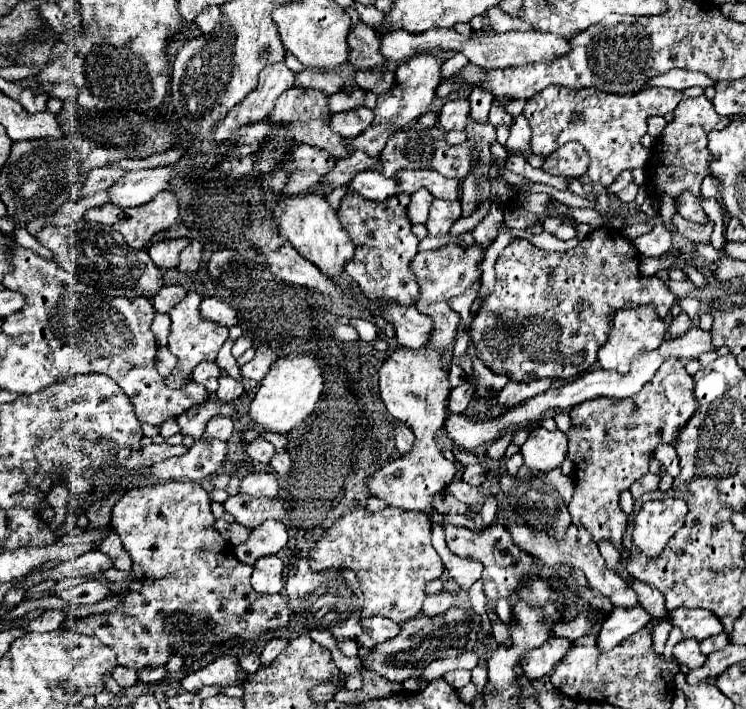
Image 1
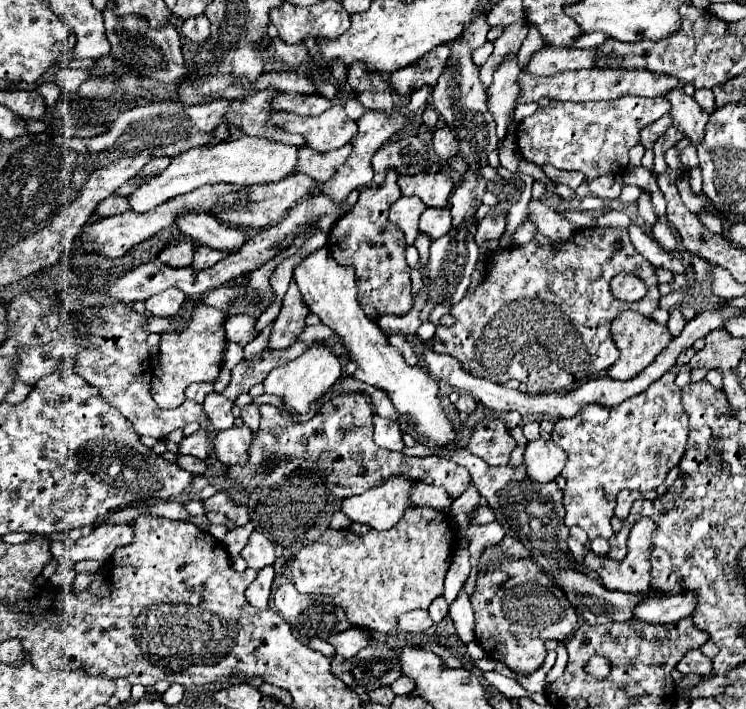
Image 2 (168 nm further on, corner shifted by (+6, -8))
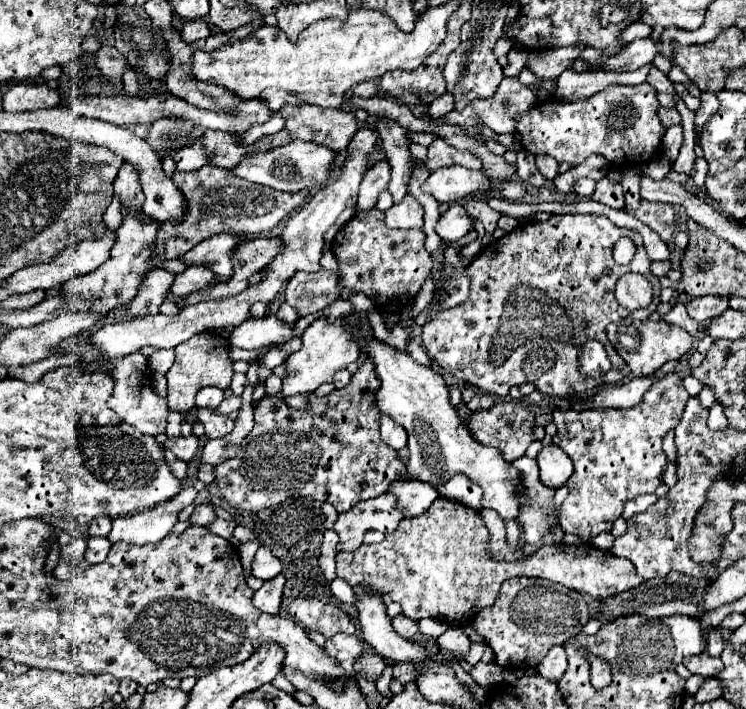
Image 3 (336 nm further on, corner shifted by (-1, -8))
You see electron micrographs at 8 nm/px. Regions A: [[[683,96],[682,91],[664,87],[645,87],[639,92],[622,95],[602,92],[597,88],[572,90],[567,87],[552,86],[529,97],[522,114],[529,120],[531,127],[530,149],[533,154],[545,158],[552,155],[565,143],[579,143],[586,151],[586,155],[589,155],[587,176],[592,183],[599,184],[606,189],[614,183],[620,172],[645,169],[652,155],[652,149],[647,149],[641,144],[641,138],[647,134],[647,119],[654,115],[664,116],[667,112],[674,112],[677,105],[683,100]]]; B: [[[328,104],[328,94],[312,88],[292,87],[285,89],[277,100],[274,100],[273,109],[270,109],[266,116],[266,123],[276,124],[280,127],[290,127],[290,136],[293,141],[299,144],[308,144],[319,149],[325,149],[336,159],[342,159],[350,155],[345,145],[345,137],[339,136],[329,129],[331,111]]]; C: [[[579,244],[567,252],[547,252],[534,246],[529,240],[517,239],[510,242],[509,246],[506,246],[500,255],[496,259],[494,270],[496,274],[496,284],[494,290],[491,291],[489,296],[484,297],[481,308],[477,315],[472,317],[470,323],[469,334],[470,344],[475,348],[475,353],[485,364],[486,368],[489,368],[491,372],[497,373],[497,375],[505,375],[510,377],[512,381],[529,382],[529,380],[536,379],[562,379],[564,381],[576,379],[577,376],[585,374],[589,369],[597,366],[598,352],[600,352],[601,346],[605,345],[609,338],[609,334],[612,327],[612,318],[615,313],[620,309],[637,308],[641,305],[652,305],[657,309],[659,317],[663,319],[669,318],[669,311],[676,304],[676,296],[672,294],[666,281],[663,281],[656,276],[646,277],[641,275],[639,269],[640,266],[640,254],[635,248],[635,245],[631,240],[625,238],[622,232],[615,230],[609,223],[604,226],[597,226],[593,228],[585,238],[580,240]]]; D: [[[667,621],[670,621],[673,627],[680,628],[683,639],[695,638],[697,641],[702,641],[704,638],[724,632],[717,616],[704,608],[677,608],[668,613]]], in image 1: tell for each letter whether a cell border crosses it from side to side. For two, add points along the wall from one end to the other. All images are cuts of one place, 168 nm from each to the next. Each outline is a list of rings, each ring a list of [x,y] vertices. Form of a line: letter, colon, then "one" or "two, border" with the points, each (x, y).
A: one
B: one
C: one
D: one

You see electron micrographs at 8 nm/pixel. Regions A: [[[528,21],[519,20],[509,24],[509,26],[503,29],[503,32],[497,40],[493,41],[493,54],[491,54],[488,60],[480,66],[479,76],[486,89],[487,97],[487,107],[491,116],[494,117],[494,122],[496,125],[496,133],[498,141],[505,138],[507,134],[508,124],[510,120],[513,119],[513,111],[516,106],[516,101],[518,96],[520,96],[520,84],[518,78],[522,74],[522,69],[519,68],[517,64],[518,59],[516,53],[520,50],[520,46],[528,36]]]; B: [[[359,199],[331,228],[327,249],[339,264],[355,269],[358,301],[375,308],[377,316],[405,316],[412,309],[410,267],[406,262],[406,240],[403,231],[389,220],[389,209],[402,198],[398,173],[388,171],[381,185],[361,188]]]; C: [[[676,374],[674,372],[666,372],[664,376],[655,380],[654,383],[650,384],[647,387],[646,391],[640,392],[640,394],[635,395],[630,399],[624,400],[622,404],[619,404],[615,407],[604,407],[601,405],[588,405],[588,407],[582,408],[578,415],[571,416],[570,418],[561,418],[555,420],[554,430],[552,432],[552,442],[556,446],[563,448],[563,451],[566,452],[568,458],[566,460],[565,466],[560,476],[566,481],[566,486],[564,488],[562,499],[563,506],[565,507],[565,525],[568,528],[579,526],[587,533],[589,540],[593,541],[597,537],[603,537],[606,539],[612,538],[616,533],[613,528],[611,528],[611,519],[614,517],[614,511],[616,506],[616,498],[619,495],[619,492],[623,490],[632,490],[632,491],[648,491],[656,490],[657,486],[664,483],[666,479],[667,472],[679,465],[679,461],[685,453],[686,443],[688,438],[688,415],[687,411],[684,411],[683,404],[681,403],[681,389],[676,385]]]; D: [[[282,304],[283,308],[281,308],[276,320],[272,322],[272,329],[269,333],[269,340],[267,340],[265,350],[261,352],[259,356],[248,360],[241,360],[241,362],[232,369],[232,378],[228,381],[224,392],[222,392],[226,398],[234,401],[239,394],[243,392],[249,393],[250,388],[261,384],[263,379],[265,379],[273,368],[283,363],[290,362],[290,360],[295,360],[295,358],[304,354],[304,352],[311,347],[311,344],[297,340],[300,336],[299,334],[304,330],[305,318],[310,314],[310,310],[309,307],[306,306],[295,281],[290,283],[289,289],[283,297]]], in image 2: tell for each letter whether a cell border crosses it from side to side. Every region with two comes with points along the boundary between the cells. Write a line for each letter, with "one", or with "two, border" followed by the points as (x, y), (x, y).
A: two, border (515, 54), (509, 53), (497, 66), (492, 73), (492, 80), (486, 89)
B: one
C: one
D: two, border (297, 340), (292, 346), (284, 349), (264, 351)

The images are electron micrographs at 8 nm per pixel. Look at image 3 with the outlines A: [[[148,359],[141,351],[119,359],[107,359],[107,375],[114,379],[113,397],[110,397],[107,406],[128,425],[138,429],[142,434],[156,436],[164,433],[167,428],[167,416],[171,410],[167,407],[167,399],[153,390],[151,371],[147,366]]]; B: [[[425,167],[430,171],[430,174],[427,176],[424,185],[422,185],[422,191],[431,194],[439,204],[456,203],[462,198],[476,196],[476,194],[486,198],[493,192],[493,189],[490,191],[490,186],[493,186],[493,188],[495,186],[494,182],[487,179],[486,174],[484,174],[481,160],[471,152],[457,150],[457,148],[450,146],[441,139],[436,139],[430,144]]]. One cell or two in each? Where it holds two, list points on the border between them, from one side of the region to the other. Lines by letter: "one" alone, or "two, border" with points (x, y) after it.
A: one
B: two, border (482, 170), (470, 169), (456, 164), (439, 167), (430, 173)

